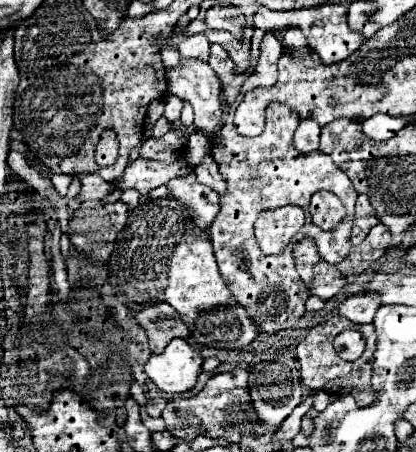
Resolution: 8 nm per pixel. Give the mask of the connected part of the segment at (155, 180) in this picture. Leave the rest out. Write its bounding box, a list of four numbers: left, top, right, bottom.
[111,159,191,195]

